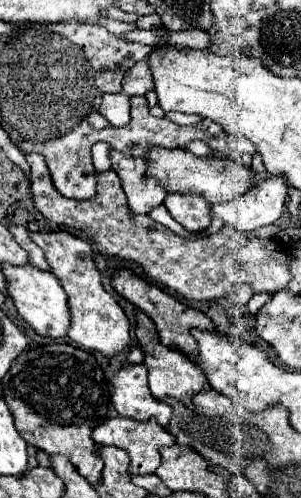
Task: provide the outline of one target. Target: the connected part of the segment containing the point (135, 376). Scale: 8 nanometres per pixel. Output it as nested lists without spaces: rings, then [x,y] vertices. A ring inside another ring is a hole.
[[[127,363],[111,377],[111,385],[113,385],[111,403],[121,417],[135,421],[147,421],[155,417],[159,425],[163,427],[169,425],[173,409],[151,395],[145,365]]]

